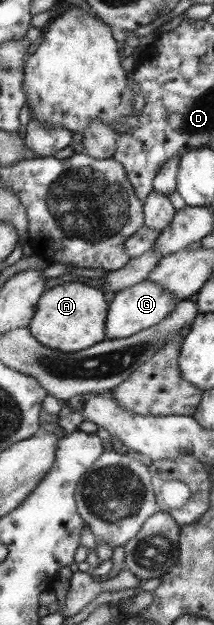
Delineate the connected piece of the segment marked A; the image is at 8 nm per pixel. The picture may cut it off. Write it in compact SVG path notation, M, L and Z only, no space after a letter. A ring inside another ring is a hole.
M79 281L56 285L43 292L36 314L28 327L44 346L51 347L52 350L73 353L90 349L107 339L109 306L104 299L104 292L96 287Z

